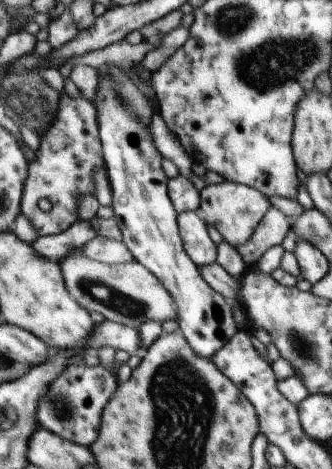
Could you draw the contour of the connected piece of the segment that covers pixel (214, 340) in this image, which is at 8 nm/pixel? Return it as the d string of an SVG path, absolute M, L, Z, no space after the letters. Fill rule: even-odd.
M109 68L100 69L95 104L105 168L113 191L115 219L122 239L135 259L148 267L169 289L178 307L180 331L192 349L200 357L212 359L237 331L231 302L206 283L200 268L186 251L178 227L178 210L170 199L169 177L164 171L163 154L155 144L151 129L140 121L134 109L124 105L120 99L116 79Z

